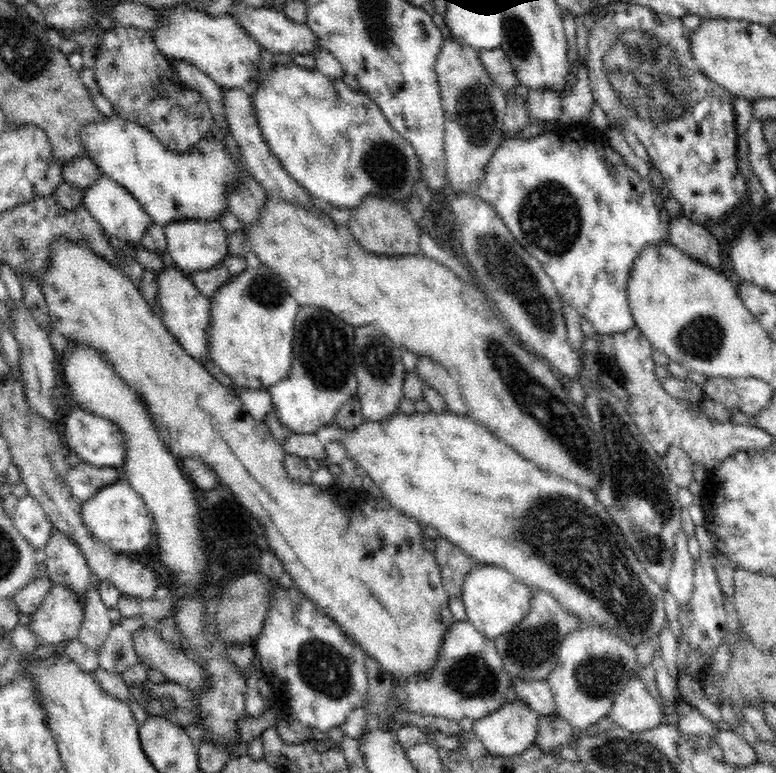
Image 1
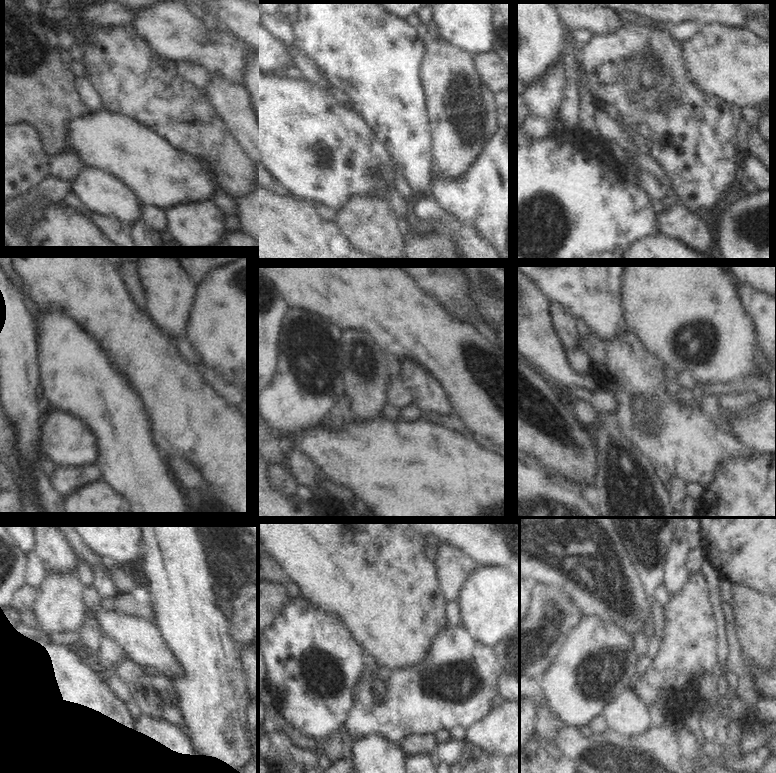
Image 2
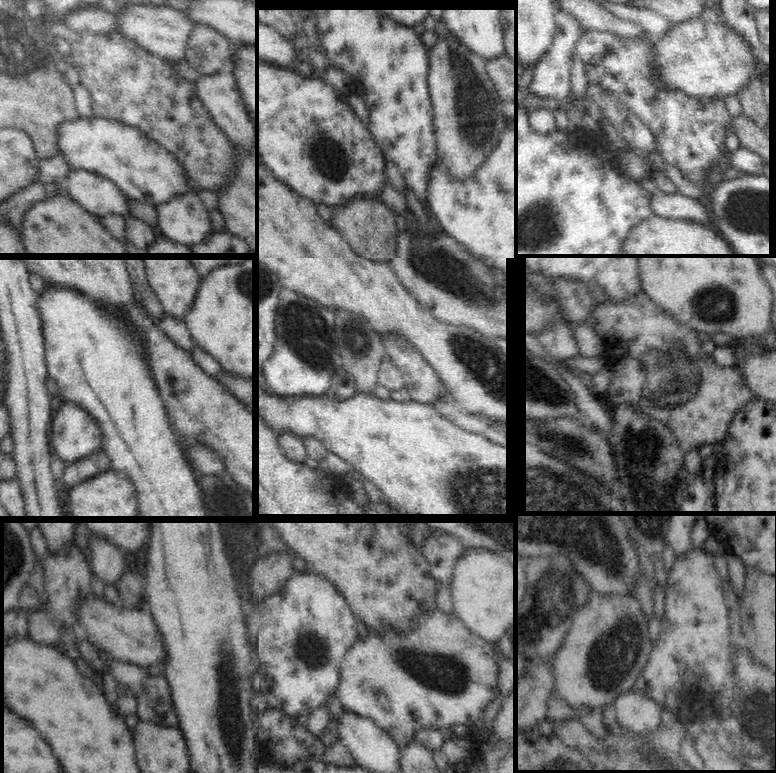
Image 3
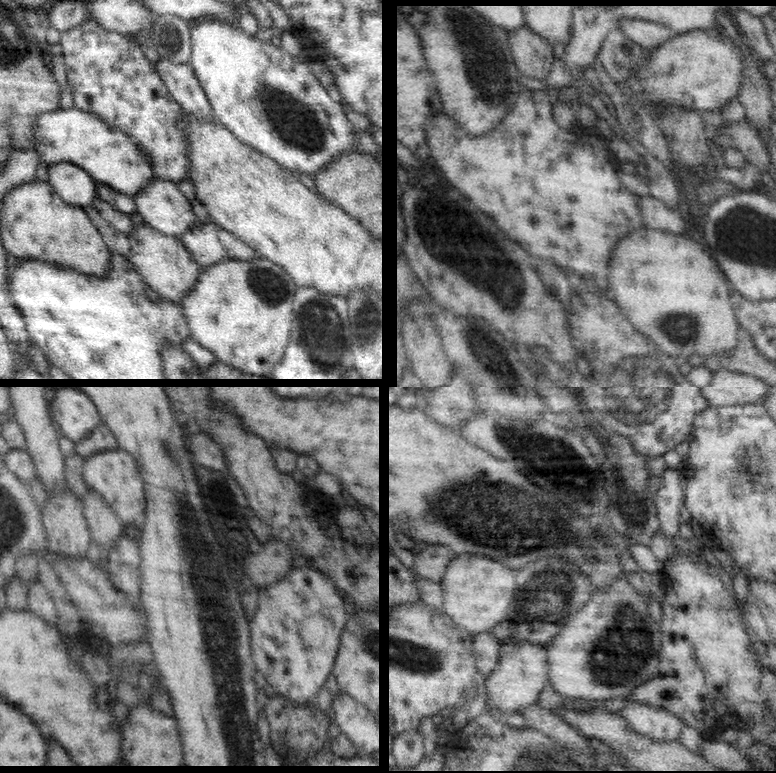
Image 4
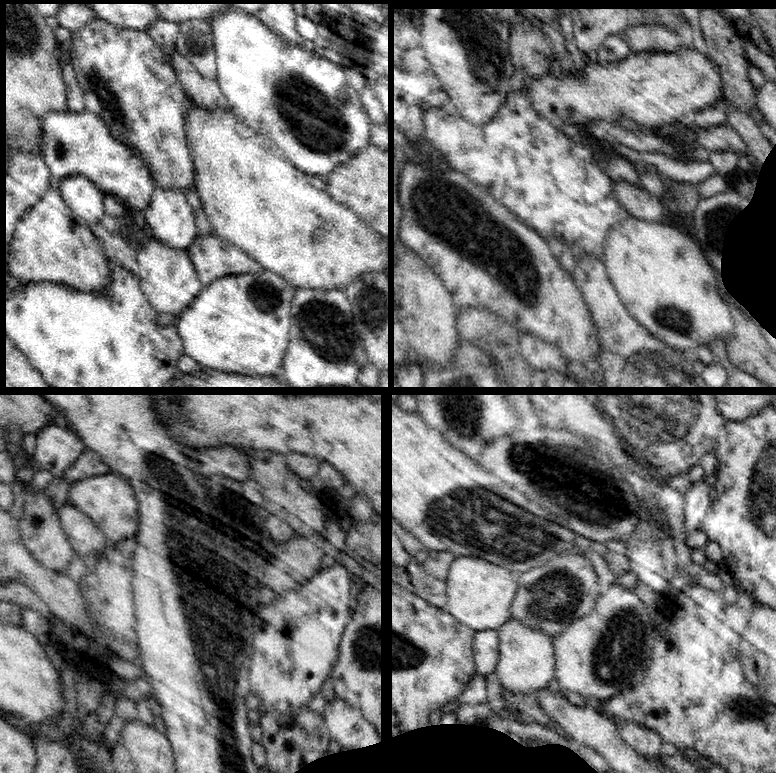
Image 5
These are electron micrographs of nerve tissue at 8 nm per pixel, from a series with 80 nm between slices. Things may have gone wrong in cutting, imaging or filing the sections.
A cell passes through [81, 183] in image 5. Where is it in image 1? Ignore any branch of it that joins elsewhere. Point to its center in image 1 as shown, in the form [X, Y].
[116, 210]

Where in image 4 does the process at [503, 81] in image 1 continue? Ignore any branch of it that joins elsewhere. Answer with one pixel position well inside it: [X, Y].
[534, 58]

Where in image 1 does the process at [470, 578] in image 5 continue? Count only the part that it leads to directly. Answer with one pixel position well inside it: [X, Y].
[494, 601]

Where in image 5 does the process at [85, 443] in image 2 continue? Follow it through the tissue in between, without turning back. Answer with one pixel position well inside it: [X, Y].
[58, 448]

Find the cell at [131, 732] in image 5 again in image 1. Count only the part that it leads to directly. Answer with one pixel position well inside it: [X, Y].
[168, 748]

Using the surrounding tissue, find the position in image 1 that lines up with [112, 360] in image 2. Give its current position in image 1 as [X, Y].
[127, 366]

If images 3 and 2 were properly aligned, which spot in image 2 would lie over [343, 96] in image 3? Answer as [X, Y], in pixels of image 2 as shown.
[328, 93]

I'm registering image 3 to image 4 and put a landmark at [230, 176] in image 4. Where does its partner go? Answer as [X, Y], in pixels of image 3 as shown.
[247, 182]

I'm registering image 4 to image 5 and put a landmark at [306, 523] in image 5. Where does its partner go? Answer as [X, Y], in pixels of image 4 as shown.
[286, 517]

